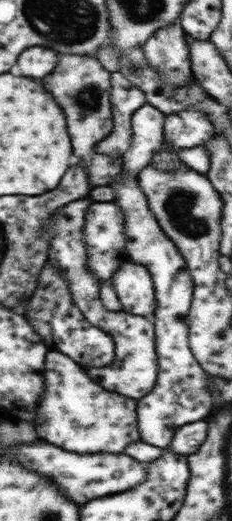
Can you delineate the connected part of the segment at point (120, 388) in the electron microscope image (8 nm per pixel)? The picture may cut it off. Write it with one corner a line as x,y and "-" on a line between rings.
89,197
69,202
53,216
53,220
49,220
51,228
47,229
53,229
53,236
49,238
49,252
47,252
46,262
51,263
53,269
61,271
61,277
68,282
73,302
79,307
85,319
113,339
113,362
108,367
85,369
86,374
105,390
139,400
153,390
155,380
157,380
157,372
159,372
154,323
143,316
135,316
135,314
123,310
111,311
103,306
103,301
99,297
102,282
87,267
89,253
85,247
87,243
83,239
83,226
85,226
87,210
93,202
94,200

